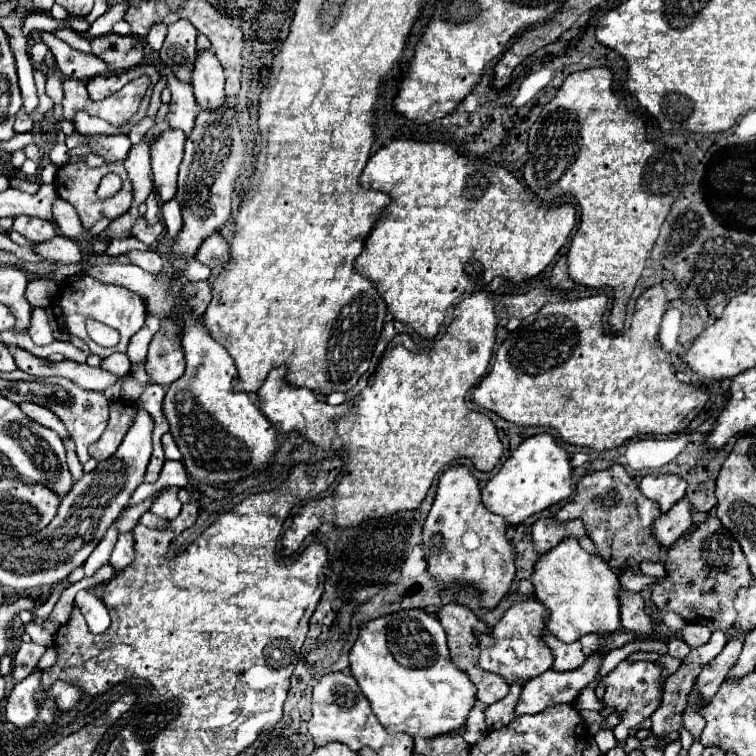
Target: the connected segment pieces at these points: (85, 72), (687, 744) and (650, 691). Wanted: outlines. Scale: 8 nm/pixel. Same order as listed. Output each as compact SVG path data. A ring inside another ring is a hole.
M39 32L39 36L49 46L49 50L55 54L57 66L65 76L89 80L93 76L101 76L101 74L109 72L109 68L107 68L107 64L103 64L103 60L99 60L97 56L73 50L69 44L63 44L63 40L53 36L51 32Z
M717 630L717 632L713 632L711 634L711 638L709 638L709 642L705 644L705 646L701 646L701 648L695 648L695 650L691 650L689 652L689 656L681 662L681 668L675 672L675 674L671 674L669 678L667 678L667 682L665 682L665 692L663 692L663 702L661 702L661 708L651 716L651 720L653 720L653 726L651 726L651 730L653 730L653 734L657 734L657 736L663 736L663 734L671 734L671 732L679 732L680 733L680 742L682 744L682 748L689 750L693 744L693 737L689 733L688 730L683 726L682 714L683 708L687 706L687 696L689 696L689 692L691 692L691 686L695 684L695 678L699 676L699 672L703 670L703 666L707 664L707 662L711 662L721 650L723 650L723 646L725 646L725 632L723 630Z
M623 660L609 676L603 678L607 690L605 690L605 696L603 696L603 702L607 708L615 708L615 712L621 714L621 722L617 724L617 728L613 730L615 732L615 738L619 742L625 742L625 738L629 736L629 730L633 726L637 726L639 722L643 722L645 718L649 718L659 702L661 702L661 666L659 664L653 664L653 662L627 662Z

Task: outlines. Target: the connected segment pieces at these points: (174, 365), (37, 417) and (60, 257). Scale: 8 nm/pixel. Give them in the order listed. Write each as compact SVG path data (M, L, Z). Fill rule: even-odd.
M163 318L147 354L147 374L155 384L169 386L185 372L185 354L179 340L181 328L175 320Z
M23 402L23 404L21 404L21 410L23 410L31 420L39 422L41 426L47 426L47 428L55 430L61 438L67 436L67 428L63 428L63 422L61 422L51 410L41 408L41 406L35 406L35 404L31 404L31 402Z
M55 236L47 244L39 244L35 248L47 260L55 260L55 262L63 262L63 264L73 264L73 262L81 260L81 252L79 252L77 244L65 236Z

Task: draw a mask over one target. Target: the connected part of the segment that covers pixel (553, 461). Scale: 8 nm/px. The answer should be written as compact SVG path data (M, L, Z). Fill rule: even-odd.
M537 434L523 440L511 452L501 470L483 488L481 500L489 512L503 516L509 526L517 526L529 516L567 500L571 494L571 472L569 454L555 442L555 438Z

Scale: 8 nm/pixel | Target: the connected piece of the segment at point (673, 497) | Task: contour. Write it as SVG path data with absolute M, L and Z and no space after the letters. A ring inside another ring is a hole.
M647 474L639 480L639 490L659 504L661 512L669 512L687 490L687 482L673 474Z

